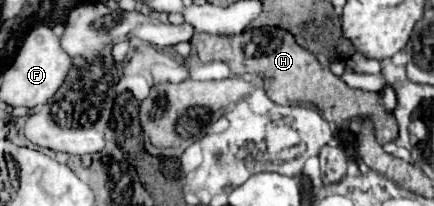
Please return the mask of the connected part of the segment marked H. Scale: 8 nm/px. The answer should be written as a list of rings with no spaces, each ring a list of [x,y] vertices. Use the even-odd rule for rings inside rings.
[[[265,26],[229,38],[197,32],[191,44],[197,48],[201,62],[223,60],[237,76],[253,74],[253,72],[261,74],[265,78],[267,96],[277,104],[311,104],[321,112],[321,116],[327,122],[335,122],[335,124],[345,122],[341,118],[355,118],[355,116],[371,118],[379,144],[393,142],[397,138],[397,122],[393,114],[385,112],[385,108],[381,106],[379,94],[349,88],[341,78],[331,74],[331,70],[323,68],[309,50],[299,46],[289,32],[281,28]]]

